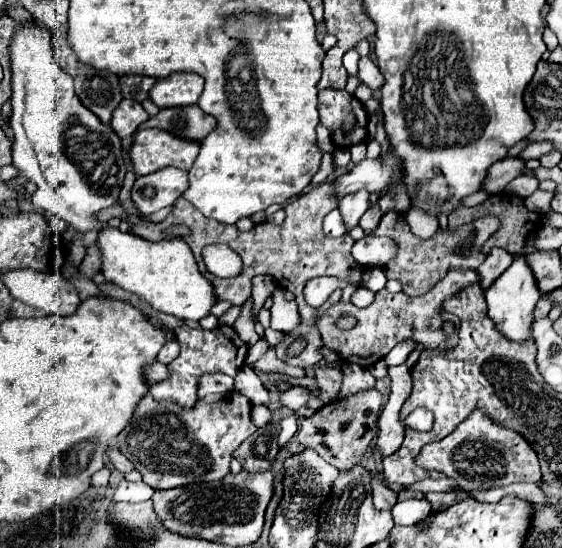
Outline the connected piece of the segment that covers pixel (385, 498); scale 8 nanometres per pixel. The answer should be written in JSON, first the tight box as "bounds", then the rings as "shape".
{"bounds":[371,476,397,511],"shape":[[[373,476],[371,480],[371,490],[373,491],[373,495],[375,495],[375,501],[373,501],[375,507],[377,507],[377,509],[387,509],[387,511],[391,511],[391,507],[393,507],[395,501],[397,501],[397,493],[391,491],[389,487],[381,485],[381,480],[375,476]]]}

